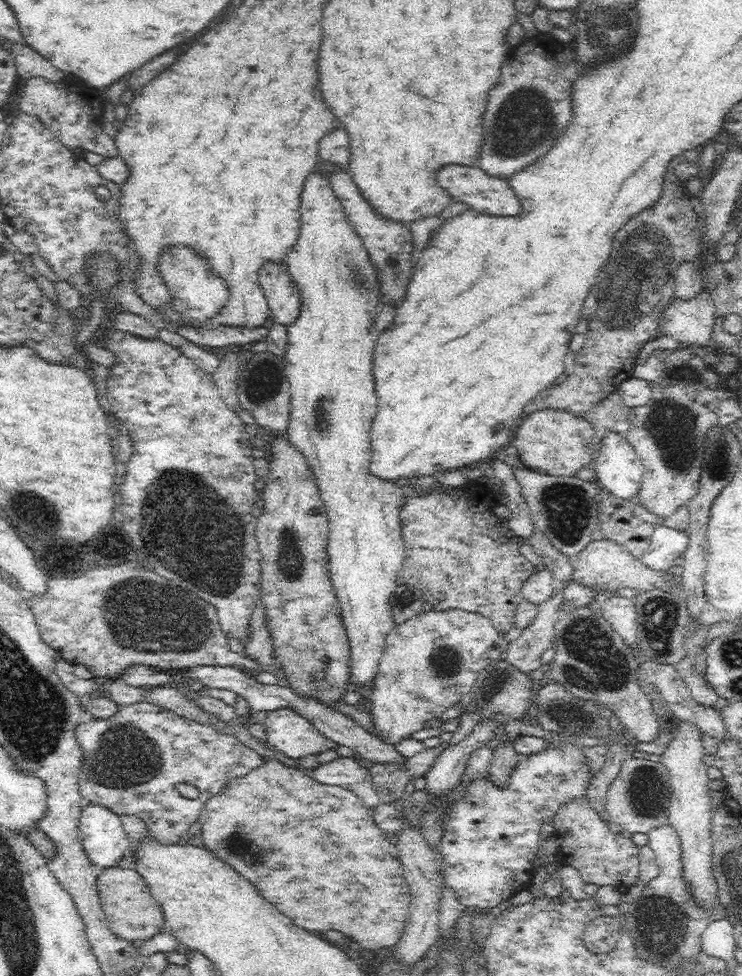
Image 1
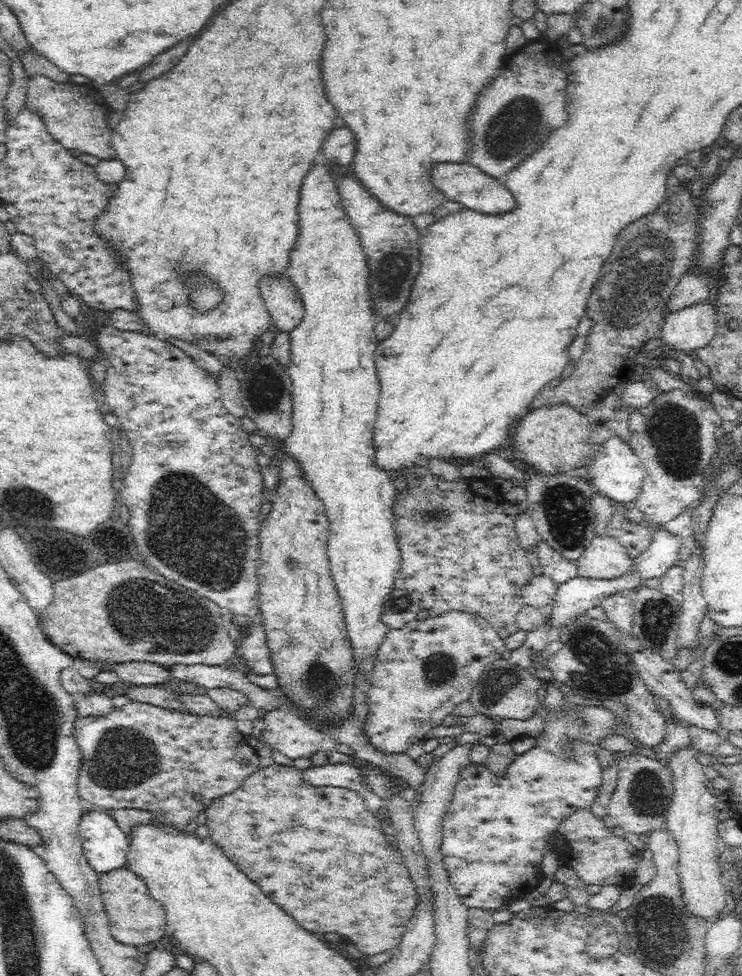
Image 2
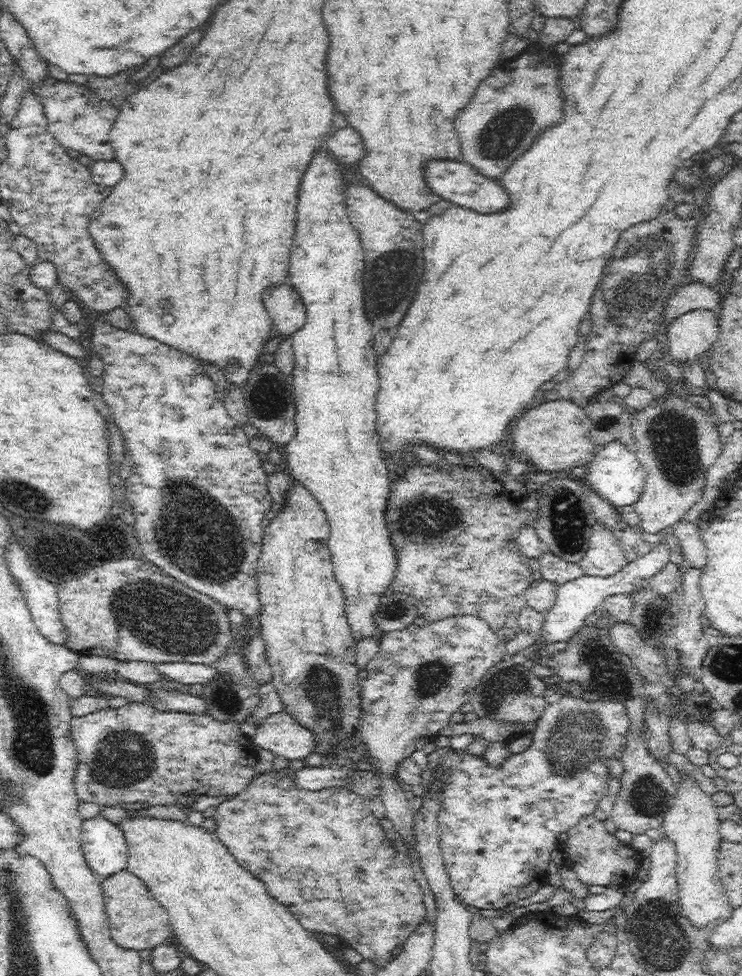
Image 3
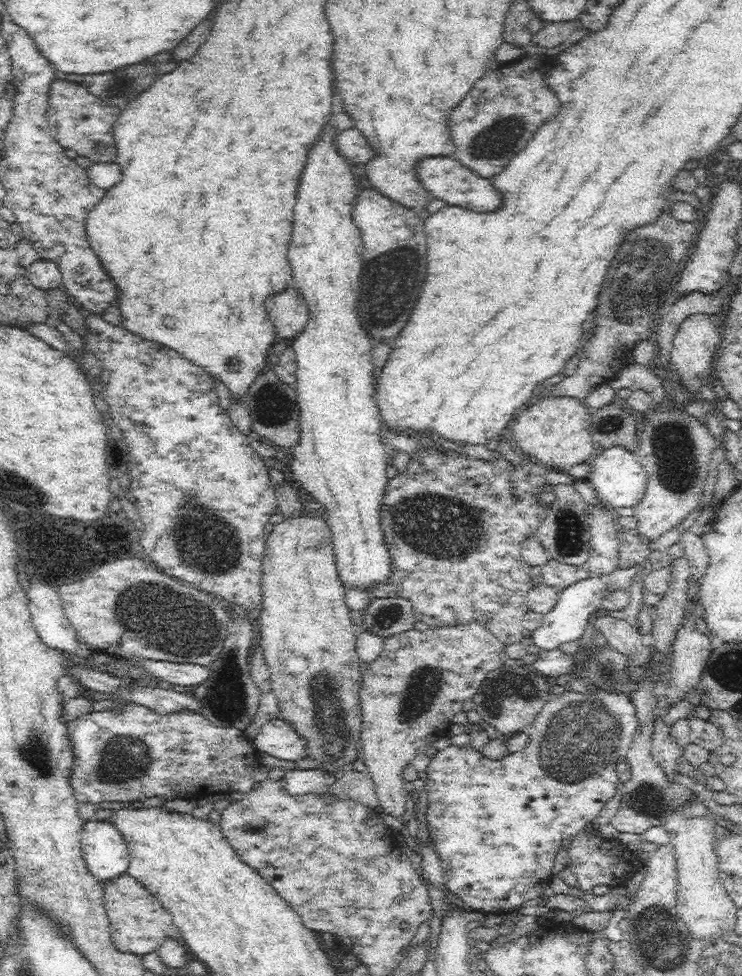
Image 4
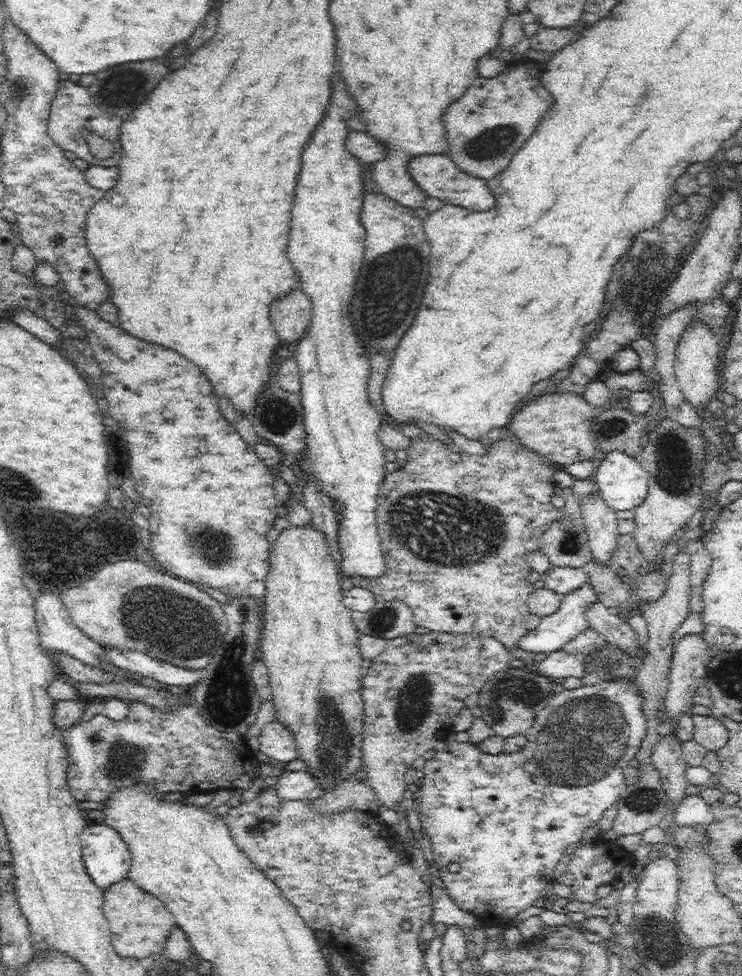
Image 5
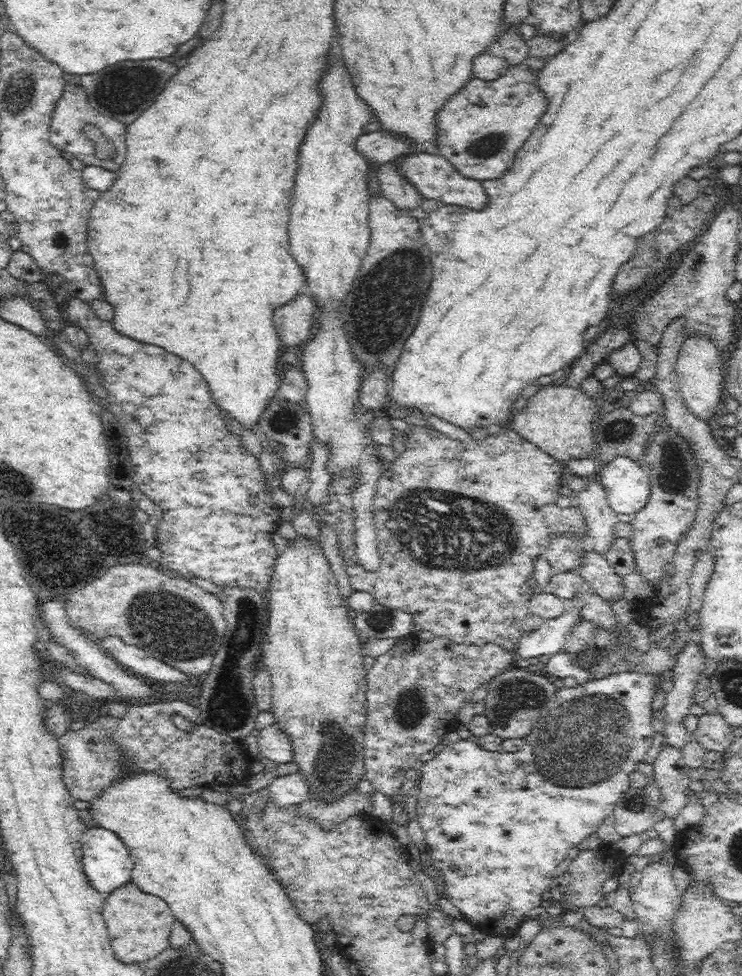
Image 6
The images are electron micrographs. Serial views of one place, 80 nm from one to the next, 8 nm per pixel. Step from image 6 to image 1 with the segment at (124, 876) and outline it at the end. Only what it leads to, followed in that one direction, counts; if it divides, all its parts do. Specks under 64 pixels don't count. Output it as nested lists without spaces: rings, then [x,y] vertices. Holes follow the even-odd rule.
[[[92,802],[88,806],[82,807],[77,827],[82,835],[84,853],[92,863],[98,864],[102,868],[119,866],[123,854],[132,844],[122,827],[120,815],[104,804]]]

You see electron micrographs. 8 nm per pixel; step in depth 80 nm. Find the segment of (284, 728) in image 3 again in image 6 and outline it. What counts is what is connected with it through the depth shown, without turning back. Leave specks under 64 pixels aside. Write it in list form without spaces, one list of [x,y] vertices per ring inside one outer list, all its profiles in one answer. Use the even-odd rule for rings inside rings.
[[[276,721],[261,730],[257,741],[260,745],[260,757],[269,758],[277,763],[294,761],[295,752],[290,735],[286,734]]]

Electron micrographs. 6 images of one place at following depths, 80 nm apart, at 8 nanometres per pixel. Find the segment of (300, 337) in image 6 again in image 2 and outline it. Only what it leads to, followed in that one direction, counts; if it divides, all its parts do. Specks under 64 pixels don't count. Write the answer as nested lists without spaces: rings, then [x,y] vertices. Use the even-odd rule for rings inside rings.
[[[268,272],[259,280],[259,289],[274,326],[289,331],[302,320],[304,307],[298,287],[282,272]]]

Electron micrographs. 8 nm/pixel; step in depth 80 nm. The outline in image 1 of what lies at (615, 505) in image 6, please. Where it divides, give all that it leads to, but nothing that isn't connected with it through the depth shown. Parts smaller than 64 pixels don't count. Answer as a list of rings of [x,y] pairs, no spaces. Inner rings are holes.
[[[610,430],[596,444],[591,467],[595,470],[596,479],[616,496],[631,498],[640,490],[644,474],[640,457],[625,435],[616,430]]]

